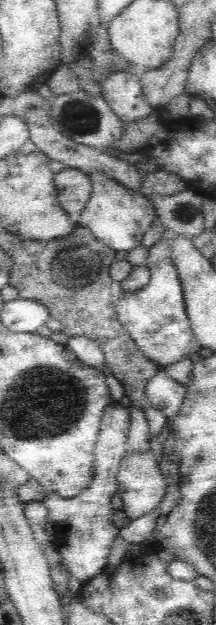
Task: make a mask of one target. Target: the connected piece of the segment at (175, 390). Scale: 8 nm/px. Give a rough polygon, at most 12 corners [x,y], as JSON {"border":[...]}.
{"border":[[164,369],[146,385],[150,407],[162,411],[172,425],[178,417],[186,385]]}

